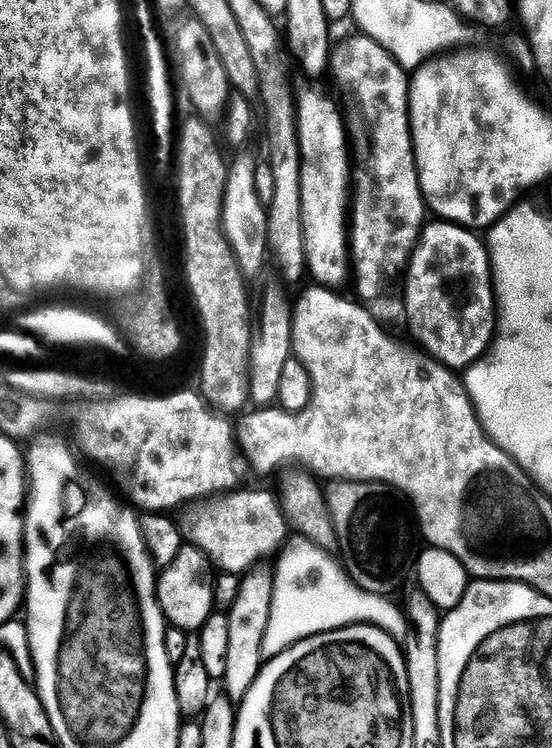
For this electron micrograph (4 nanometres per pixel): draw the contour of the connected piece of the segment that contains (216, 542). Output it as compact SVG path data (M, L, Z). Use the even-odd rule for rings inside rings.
M233 491L231 495L221 495L215 502L200 506L205 508L198 509L189 518L188 528L186 524L186 536L191 547L203 552L205 557L215 567L217 564L220 567L219 571L224 574L251 572L261 563L259 560L263 558L264 552L281 547L282 540L276 536L287 537L290 532L283 511L277 510L278 504L275 499L268 500L264 492L240 491ZM216 502L217 504L212 504ZM264 508L268 512L264 512Z

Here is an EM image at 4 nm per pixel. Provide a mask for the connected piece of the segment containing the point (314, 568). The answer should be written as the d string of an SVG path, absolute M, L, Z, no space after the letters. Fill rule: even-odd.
M292 538L283 545L280 554L280 561L274 567L276 585L272 613L265 641L262 642L265 661L273 660L300 640L349 628L351 624L373 624L397 638L409 635L410 625L405 609L392 604L396 602L389 597L375 596L358 587L348 577L345 565L333 553L314 546L306 539Z

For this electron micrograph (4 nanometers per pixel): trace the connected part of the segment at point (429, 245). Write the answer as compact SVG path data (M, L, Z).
M447 222L425 223L424 231L420 234L420 243L412 251L412 259L408 261L406 277L408 281L404 284L404 312L408 315L408 328L412 331L412 336L416 340L421 340L423 351L431 356L433 360L453 370L467 370L471 364L478 360L483 360L488 349L492 347L496 338L496 322L498 313L496 310L496 291L492 288L492 258L488 254L488 245L483 239L480 240L475 231L461 228L459 224L449 224Z

